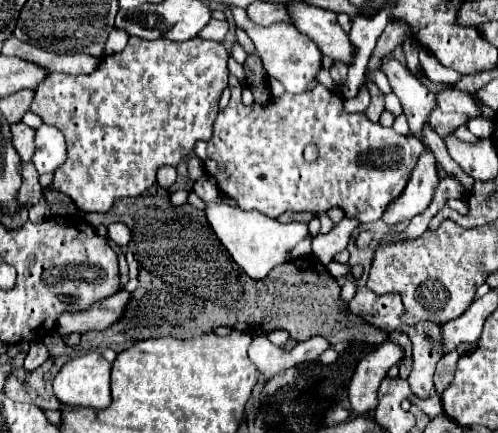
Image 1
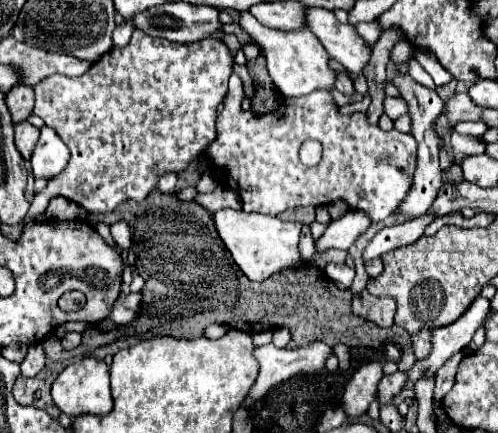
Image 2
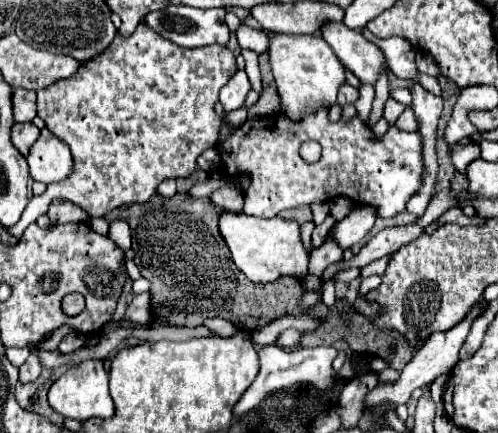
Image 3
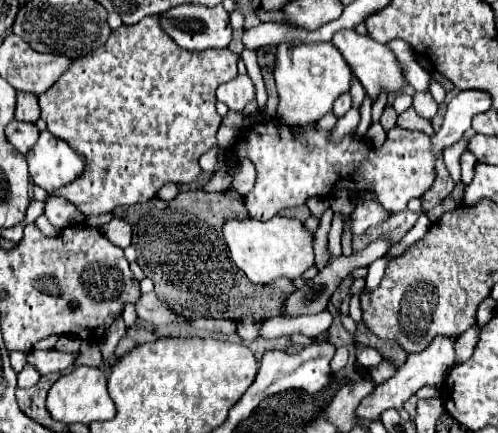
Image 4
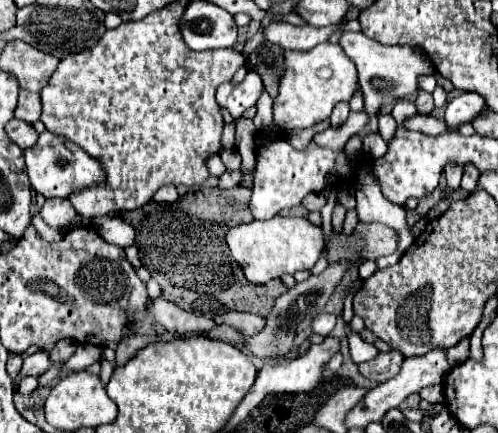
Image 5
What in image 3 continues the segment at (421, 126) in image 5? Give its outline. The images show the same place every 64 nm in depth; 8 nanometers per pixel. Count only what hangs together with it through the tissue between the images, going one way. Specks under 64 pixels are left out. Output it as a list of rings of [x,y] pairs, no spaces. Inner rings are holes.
[[[406,108],[406,110],[400,114],[400,118],[396,120],[396,126],[398,126],[400,130],[416,130],[416,128],[418,128],[418,120],[416,120],[412,108]]]

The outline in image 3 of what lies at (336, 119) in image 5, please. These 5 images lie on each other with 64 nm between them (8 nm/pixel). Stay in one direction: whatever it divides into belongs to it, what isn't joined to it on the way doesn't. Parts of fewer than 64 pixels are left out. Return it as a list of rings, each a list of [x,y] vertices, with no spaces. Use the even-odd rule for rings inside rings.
[[[344,84],[344,86],[340,88],[340,92],[338,92],[336,104],[338,104],[340,108],[344,108],[344,106],[348,106],[348,104],[354,104],[356,100],[358,100],[358,90],[354,90],[350,84]]]

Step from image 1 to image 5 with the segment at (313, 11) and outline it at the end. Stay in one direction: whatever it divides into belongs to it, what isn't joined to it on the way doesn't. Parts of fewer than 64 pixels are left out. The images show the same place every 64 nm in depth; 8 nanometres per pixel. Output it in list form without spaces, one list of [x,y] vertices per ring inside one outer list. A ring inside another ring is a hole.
[[[346,32],[340,38],[340,46],[348,58],[356,64],[360,76],[360,90],[364,94],[364,110],[368,116],[378,114],[388,104],[394,104],[402,98],[414,96],[418,92],[418,78],[434,72],[430,66],[428,54],[412,46],[382,46],[362,32]]]

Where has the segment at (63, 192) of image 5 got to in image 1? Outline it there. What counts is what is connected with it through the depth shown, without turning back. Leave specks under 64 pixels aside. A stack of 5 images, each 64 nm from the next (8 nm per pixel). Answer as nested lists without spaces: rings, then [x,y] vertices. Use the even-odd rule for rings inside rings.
[[[42,124],[36,130],[36,152],[32,164],[36,166],[38,174],[54,174],[66,160],[66,142],[58,128]]]

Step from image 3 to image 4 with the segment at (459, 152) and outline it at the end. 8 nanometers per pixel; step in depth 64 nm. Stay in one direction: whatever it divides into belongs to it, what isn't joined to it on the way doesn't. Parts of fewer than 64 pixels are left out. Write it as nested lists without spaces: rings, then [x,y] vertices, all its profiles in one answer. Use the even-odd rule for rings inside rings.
[[[470,152],[468,154],[462,154],[460,166],[462,166],[462,184],[468,186],[472,182],[472,178],[474,178],[474,168],[476,168],[474,154],[470,154]]]

